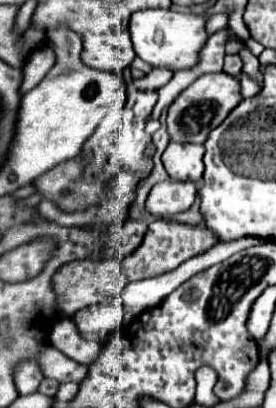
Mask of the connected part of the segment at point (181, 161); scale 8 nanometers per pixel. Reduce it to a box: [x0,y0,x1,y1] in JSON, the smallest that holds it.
[163,143,203,183]

